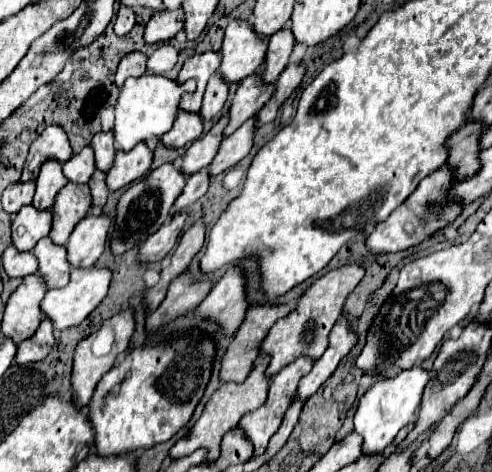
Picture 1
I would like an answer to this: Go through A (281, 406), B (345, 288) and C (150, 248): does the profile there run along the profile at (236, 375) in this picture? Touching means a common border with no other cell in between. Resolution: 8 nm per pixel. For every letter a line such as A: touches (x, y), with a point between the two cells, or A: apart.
A: apart
B: touches (271, 327)
C: apart

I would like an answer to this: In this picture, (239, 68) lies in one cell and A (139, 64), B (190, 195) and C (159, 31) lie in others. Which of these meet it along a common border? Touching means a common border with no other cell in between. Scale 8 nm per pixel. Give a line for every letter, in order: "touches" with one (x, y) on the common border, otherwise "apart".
A: apart
B: apart
C: apart

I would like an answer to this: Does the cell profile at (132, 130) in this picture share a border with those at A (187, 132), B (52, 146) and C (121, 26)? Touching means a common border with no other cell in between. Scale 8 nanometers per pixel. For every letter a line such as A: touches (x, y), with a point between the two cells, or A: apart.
A: touches (172, 125)
B: apart
C: apart

